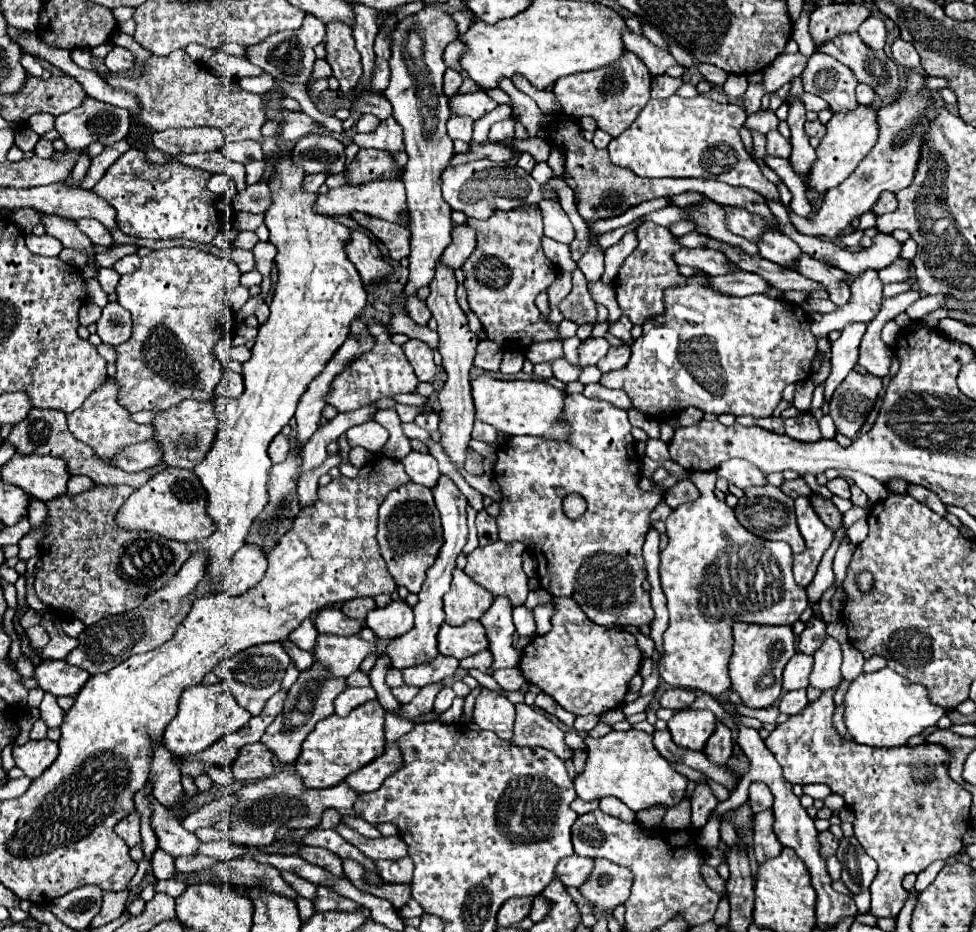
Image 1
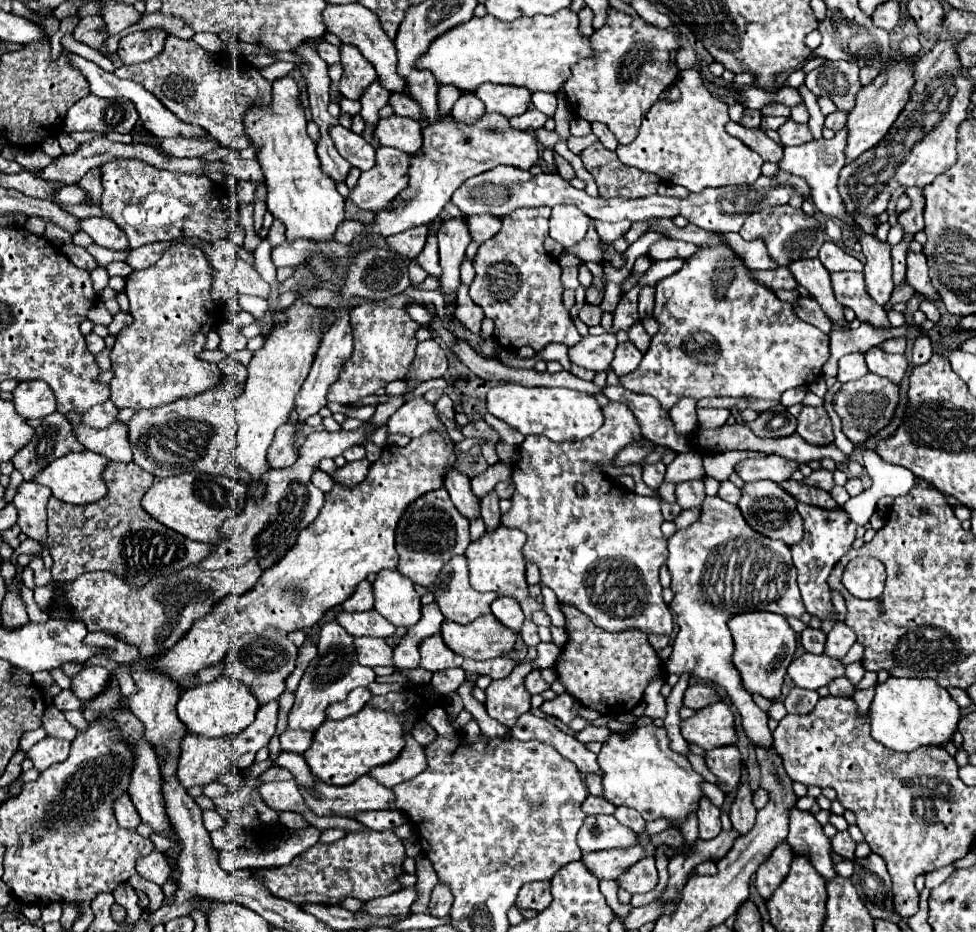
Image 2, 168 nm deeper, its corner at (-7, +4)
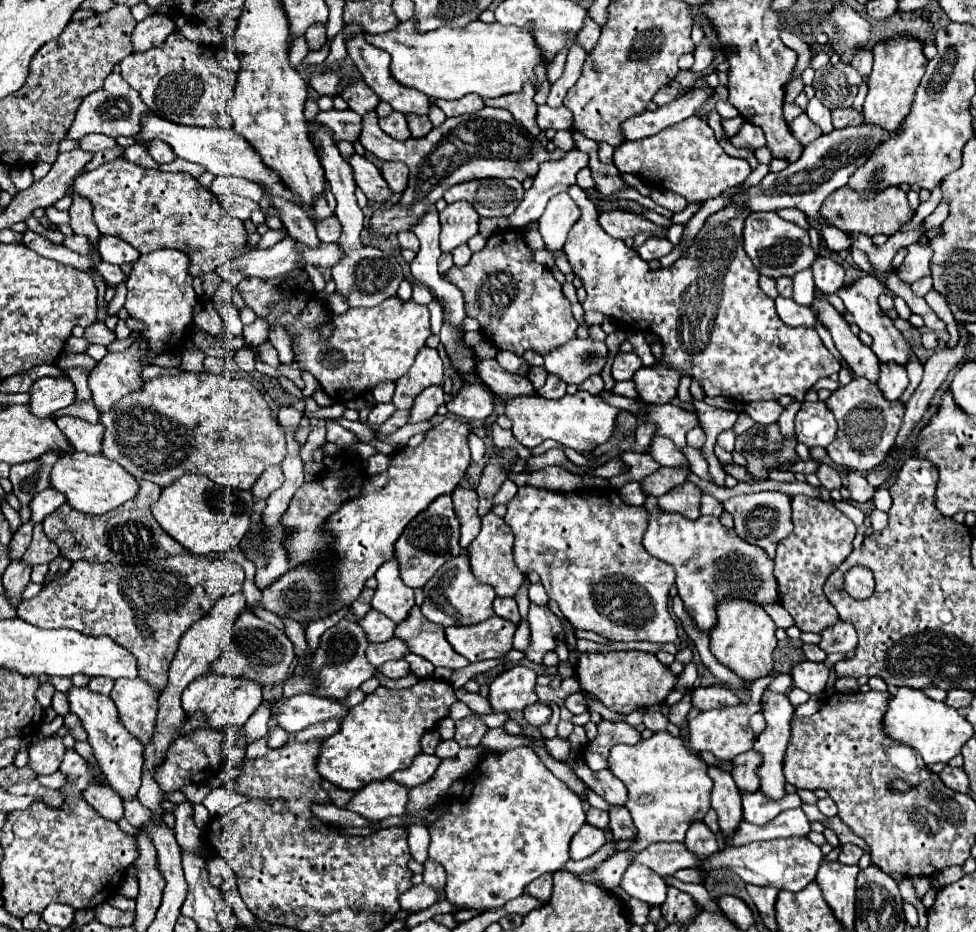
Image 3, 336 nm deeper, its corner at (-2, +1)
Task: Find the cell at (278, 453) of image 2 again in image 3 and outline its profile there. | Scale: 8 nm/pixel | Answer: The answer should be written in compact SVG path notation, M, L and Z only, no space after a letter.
M273 465L273 467L265 469L265 473L257 479L257 483L253 485L251 491L257 499L267 499L277 487L281 487L281 483L283 483L283 471L281 471L281 467Z

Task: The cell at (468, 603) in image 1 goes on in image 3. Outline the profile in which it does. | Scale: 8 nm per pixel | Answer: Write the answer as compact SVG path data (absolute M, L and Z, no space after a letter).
M461 553L453 559L449 559L445 565L439 567L439 571L431 577L431 581L423 587L425 601L421 605L421 613L441 625L441 627L451 627L451 625L475 625L485 619L489 619L493 613L493 599L497 597L493 587L477 583L475 575L471 573L469 567L469 557L467 553Z

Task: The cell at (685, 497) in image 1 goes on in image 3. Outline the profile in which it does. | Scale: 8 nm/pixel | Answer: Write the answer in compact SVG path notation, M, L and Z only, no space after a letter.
M683 483L683 485L677 485L675 489L671 489L669 493L661 495L657 499L657 505L663 509L663 511L669 511L669 513L679 513L687 519L699 519L701 513L699 513L699 505L701 505L701 489L693 483Z

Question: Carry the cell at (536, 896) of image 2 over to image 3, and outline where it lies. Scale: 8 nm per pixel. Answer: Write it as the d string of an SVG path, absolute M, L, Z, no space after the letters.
M541 875L541 879L535 879L533 883L529 883L529 887L525 887L525 893L535 895L541 901L549 901L551 889L553 889L553 875Z

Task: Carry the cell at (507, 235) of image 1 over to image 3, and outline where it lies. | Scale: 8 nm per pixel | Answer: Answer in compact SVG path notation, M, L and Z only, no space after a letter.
M517 229L491 235L487 245L473 253L467 265L453 265L445 273L445 279L461 289L467 317L479 321L483 335L493 341L499 351L511 351L521 357L533 349L545 355L575 337L577 321L571 313L569 299L561 293L561 285L551 271L533 261L531 249Z

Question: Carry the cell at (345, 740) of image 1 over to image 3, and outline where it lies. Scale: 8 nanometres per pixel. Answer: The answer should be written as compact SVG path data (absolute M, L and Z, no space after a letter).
M421 679L417 685L413 685L409 689L379 687L375 693L365 695L363 703L349 709L339 733L335 733L323 741L321 755L317 761L317 769L319 769L321 777L345 791L357 791L357 789L369 785L371 781L389 779L395 771L405 769L413 763L415 755L421 753L421 737L427 731L431 731L437 725L437 721L449 717L449 709L455 701L457 701L457 697L455 697L455 689L451 687L451 683L439 681L439 679Z

